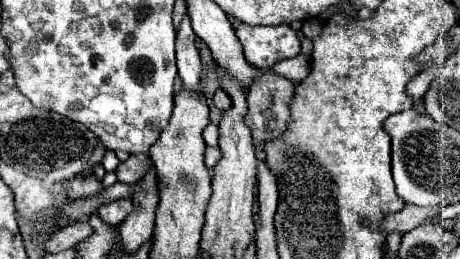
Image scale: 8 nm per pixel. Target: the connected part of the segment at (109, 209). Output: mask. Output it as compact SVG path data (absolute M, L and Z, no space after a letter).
M119 198L119 200L107 202L107 204L99 206L99 210L97 210L99 218L109 226L119 226L129 212L131 212L131 200L129 198Z

